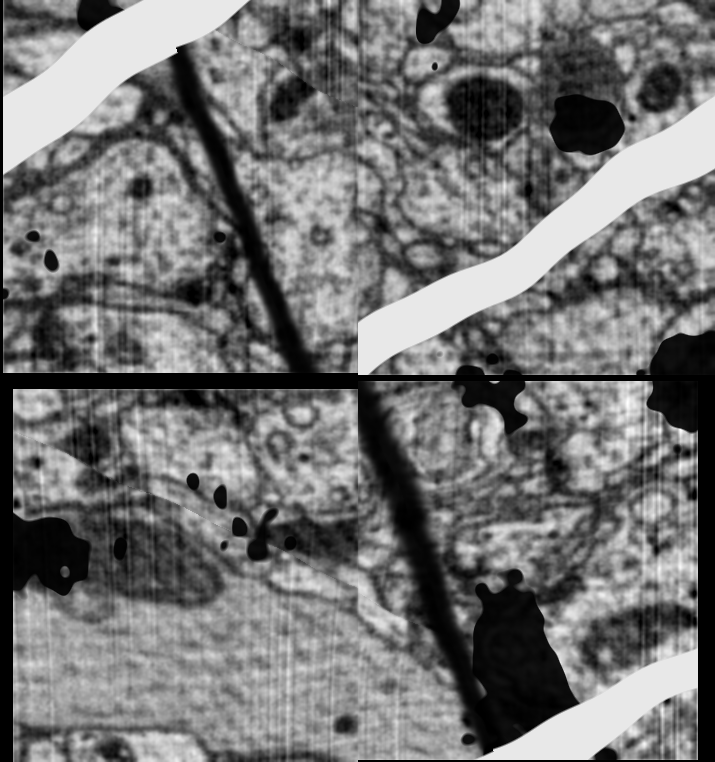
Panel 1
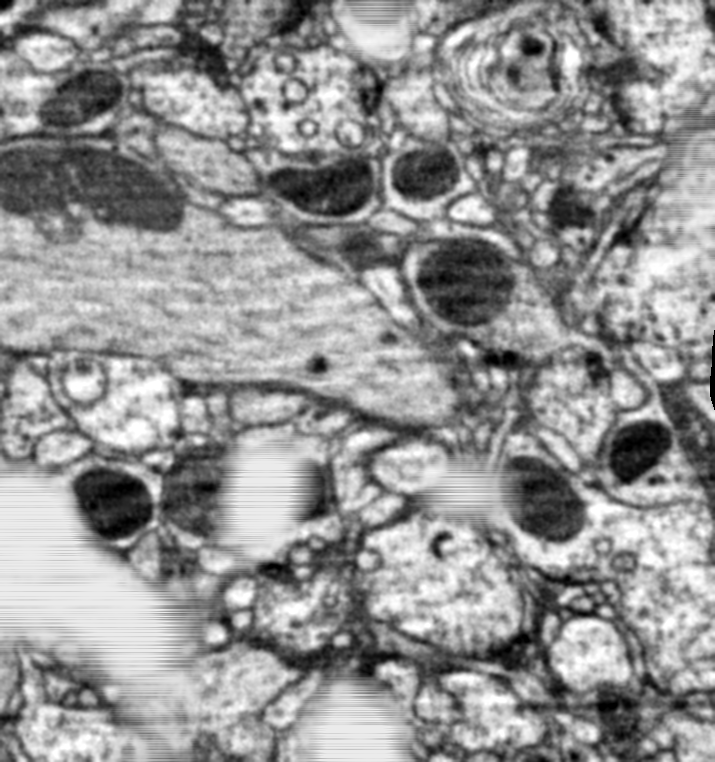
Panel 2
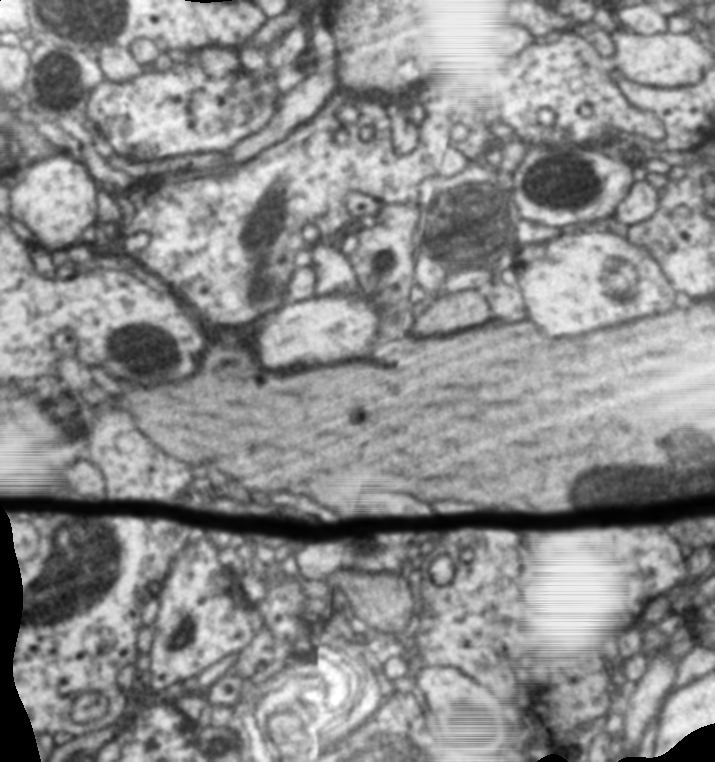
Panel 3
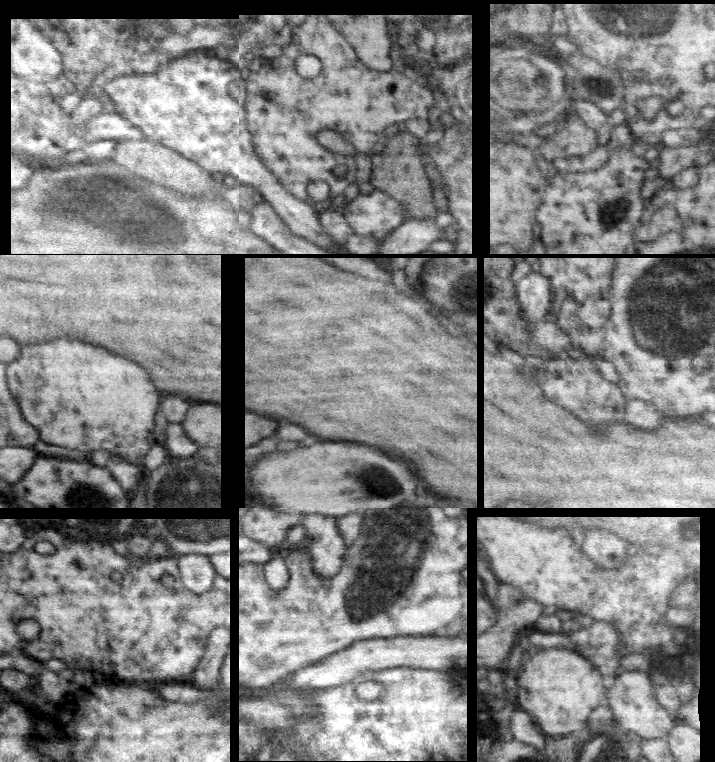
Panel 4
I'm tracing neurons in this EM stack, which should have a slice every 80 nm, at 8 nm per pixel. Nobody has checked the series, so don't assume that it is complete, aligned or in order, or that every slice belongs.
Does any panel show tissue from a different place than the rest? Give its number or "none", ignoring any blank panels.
none

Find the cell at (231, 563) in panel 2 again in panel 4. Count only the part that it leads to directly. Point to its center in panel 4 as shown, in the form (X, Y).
(197, 573)

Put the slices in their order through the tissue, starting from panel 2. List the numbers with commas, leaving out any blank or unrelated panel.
2, 1, 3, 4

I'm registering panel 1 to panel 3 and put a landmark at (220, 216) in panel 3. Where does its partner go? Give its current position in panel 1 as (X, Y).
(122, 243)

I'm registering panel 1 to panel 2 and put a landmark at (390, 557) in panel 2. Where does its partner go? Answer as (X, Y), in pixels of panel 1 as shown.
(84, 197)

